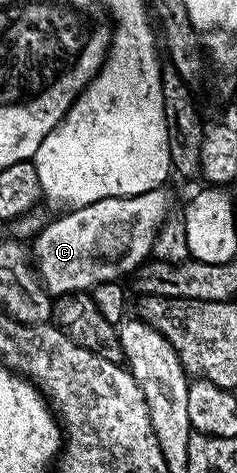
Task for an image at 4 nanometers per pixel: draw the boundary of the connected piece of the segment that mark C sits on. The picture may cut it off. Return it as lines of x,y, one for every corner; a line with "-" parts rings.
165,185
159,187
158,189
150,189
146,193
141,195
131,195
125,199
119,199
118,197
106,197
102,201
94,201
90,205
85,207
74,207
68,210
65,210
63,213
57,214
60,215
57,219
48,219
47,222
43,224
43,227
37,234
35,238
31,240
30,243
30,259
34,264
34,270
44,288
49,295
53,297
59,297
61,295
69,295
75,291
87,291
91,292
92,287
97,287
97,289
103,288
105,285
112,285
117,282
116,279
119,275
128,275
131,276
135,272
136,268
141,266
151,256
152,246
156,240
156,234
160,232
160,228
163,227
164,222
168,220
169,215
173,214
174,207
172,207
172,191
171,186

